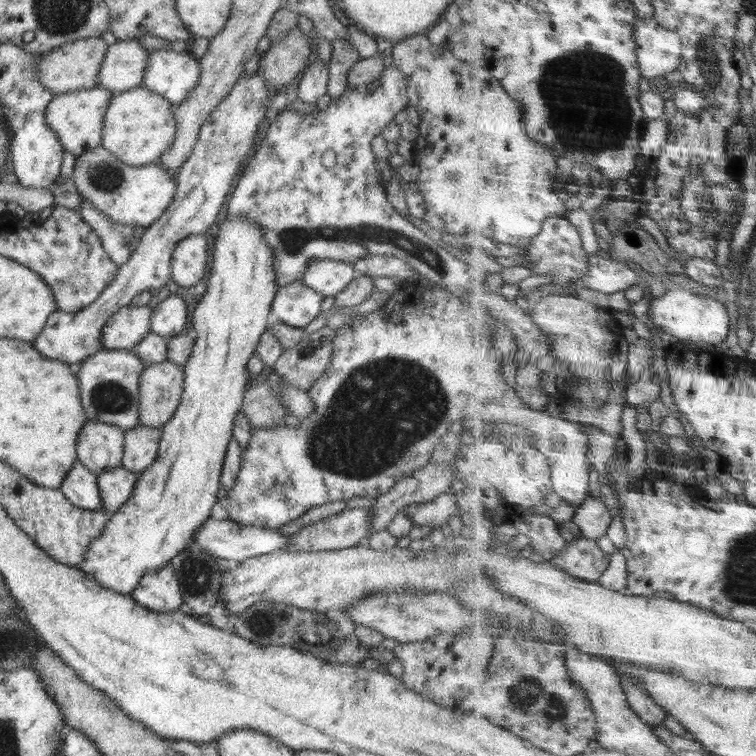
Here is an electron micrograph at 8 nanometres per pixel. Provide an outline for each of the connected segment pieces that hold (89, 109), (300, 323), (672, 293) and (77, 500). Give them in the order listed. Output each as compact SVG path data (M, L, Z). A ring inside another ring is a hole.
M98 86L56 95L46 108L46 124L58 135L64 150L76 157L91 148L101 146L103 117L108 112L114 92Z
M301 281L277 287L271 311L280 323L304 330L321 312L325 296Z
M685 288L667 289L663 296L655 297L649 310L649 319L651 320L649 325L654 323L654 325L660 326L667 335L673 335L679 340L704 341L714 346L718 346L728 338L730 324L732 324L730 312L728 312L728 308L722 301L718 302L714 296L704 295Z
M76 461L66 473L58 489L78 508L103 510L97 476L98 474L86 468L80 461Z

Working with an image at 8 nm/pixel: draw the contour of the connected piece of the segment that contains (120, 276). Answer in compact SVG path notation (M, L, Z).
M245 72L243 73L222 103L218 104L218 107L202 123L198 140L175 178L177 189L168 208L150 226L141 230L135 242L135 249L130 253L126 264L119 267L119 272L114 280L102 291L102 294L92 305L86 306L84 310L76 313L58 310L50 315L46 326L40 332L40 336L33 341L34 349L38 353L44 358L59 360L62 363L77 367L79 361L83 361L87 356L92 356L92 354L102 350L102 328L110 320L110 316L114 316L120 308L128 307L134 296L144 292L144 290L159 290L166 286L168 280L171 280L171 256L178 242L188 236L203 234L217 226L216 218L218 218L218 214L224 206L224 200L232 188L231 183L234 182L234 176L238 170L244 167L244 160L248 160L246 156L248 156L250 148L256 148L258 144L255 140L256 130L260 126L260 120L268 114L266 104L270 102L269 92L272 89L276 88L267 84L263 74L256 72L247 77Z

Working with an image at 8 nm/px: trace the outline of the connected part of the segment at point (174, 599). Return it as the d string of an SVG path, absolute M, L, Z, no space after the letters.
M169 563L144 574L130 596L140 606L158 612L180 610L183 603L180 583Z

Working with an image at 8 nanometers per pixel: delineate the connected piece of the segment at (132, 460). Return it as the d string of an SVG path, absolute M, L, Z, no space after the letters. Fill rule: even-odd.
M138 426L126 429L124 433L124 454L121 466L130 472L140 474L154 462L158 444L162 438L161 428Z

